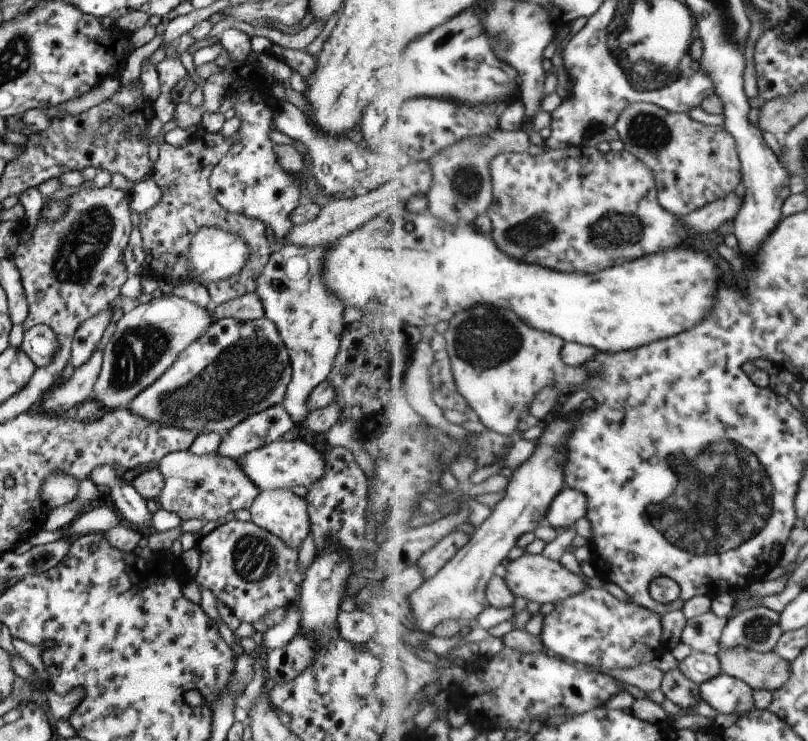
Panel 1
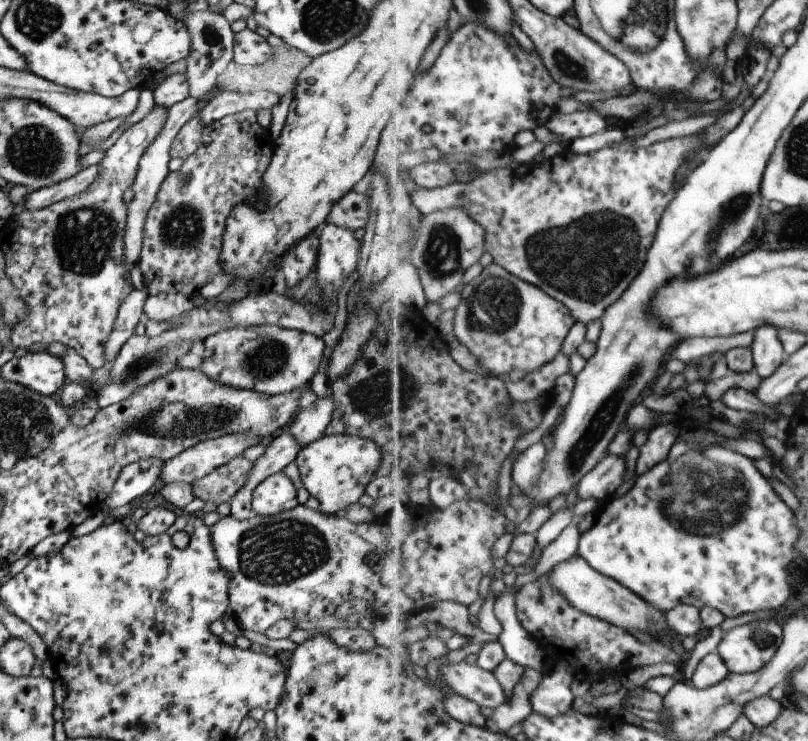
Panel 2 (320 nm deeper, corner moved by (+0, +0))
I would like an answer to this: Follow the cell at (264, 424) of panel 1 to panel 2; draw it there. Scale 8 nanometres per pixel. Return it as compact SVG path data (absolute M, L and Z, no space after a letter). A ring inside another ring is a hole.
M223 435L201 441L183 452L162 461L156 488L170 483L187 483L209 474L219 465L242 454L243 450L259 443L260 439L244 435Z

